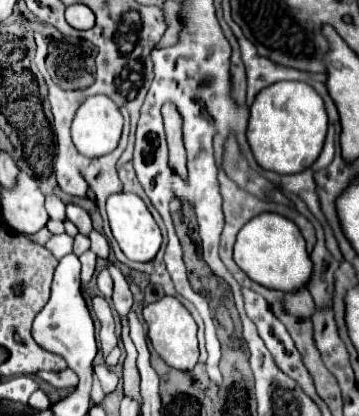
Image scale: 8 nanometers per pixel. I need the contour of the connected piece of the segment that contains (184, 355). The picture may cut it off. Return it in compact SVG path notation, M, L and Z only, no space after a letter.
M162 297L154 303L144 305L144 321L148 325L148 337L156 353L174 369L190 371L198 363L198 341L196 341L196 321L188 313L188 309L176 297Z

